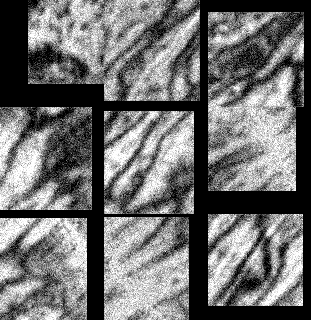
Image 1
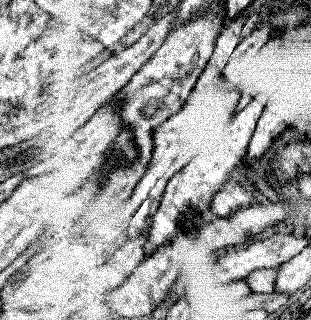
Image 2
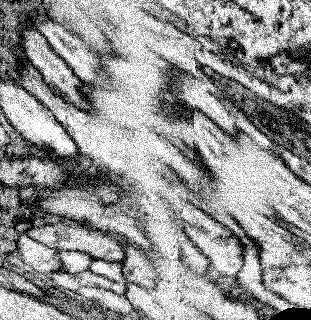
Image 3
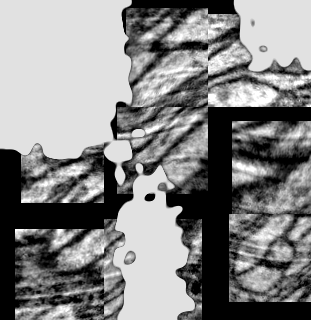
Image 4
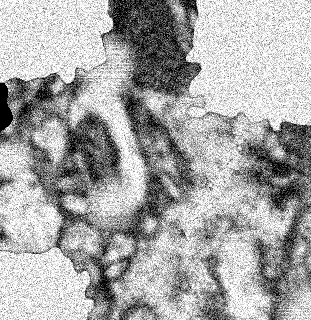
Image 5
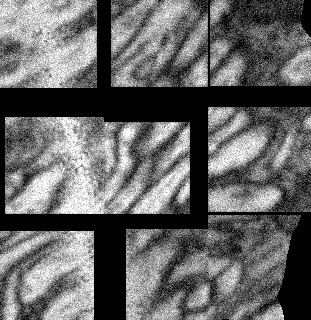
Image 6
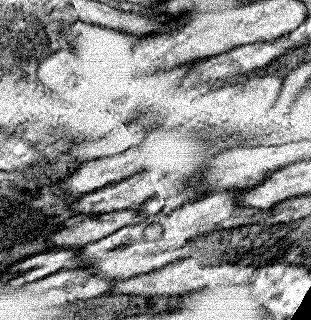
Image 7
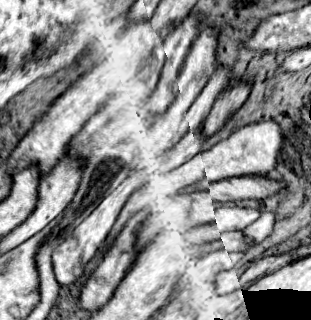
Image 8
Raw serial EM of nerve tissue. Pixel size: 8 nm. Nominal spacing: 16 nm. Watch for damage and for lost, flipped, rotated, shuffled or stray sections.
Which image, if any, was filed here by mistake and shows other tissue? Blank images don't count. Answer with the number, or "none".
5

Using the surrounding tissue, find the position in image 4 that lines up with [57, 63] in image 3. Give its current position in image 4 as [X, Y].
[91, 237]

